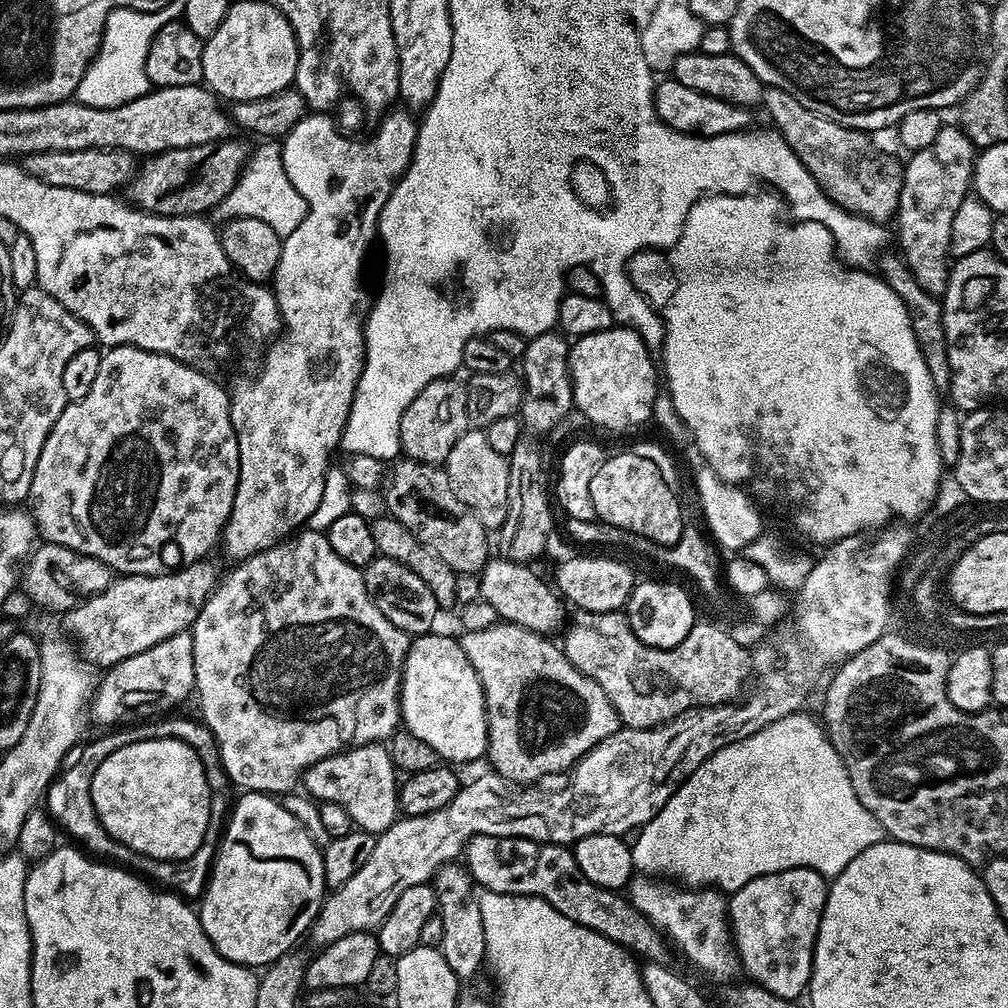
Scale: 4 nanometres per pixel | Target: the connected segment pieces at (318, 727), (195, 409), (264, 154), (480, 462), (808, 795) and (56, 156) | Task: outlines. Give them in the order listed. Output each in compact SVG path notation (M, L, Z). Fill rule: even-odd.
M300 530L280 541L273 548L262 550L253 556L239 561L228 577L219 581L218 587L202 606L198 618L190 629L194 646L194 689L195 699L200 699L202 723L212 731L216 745L220 751L220 765L229 781L244 788L245 793L263 792L265 794L283 794L291 792L301 783L306 769L314 762L322 762L322 758L334 756L355 744L378 744L387 742L401 727L400 719L400 679L406 662L409 633L398 630L378 606L370 598L366 590L364 573L350 562L342 562L338 554L334 554L334 546L330 546L324 532Z
M129 344L109 347L100 357L98 374L94 377L90 391L84 397L69 402L62 414L58 414L58 422L54 422L42 446L42 454L38 454L38 466L34 466L34 482L30 482L27 503L32 504L30 515L36 521L39 539L45 544L66 546L90 558L98 558L98 562L111 568L113 573L125 576L165 575L166 570L173 567L172 551L176 551L177 558L184 564L194 564L198 558L207 557L207 552L215 544L217 547L221 543L224 527L234 506L240 473L238 438L234 434L230 418L230 392L227 387L223 388L218 381L212 379L216 378L166 354L142 350Z
M260 142L257 148L253 147L251 149L248 162L244 166L244 172L238 178L234 188L230 190L230 194L226 194L226 198L220 204L218 212L219 215L224 215L224 218L233 216L258 218L262 222L266 222L266 226L270 226L270 230L274 230L281 238L290 235L296 229L298 222L302 222L302 218L308 213L308 207L302 198L302 194L298 194L298 190L294 190L290 178L286 178L286 170L280 164L279 143Z
M469 430L454 442L454 450L450 450L446 461L446 471L450 486L461 502L473 512L480 524L488 531L499 531L504 524L507 510L507 482L509 457L498 454L498 450L490 447L483 430Z
M799 711L786 718L778 718L778 722L770 722L770 726L750 734L750 738L742 738L738 742L728 744L725 748L719 748L714 755L706 758L702 766L698 766L698 770L691 772L676 787L676 792L666 802L666 806L662 806L662 810L654 814L650 823L644 825L642 838L639 839L639 843L631 847L633 869L637 873L653 878L671 878L690 888L715 886L719 891L731 894L737 892L742 886L746 886L746 882L754 878L791 868L809 868L819 876L835 878L838 874L842 874L842 870L846 870L846 866L850 866L850 862L854 862L854 858L858 858L858 854L862 854L862 850L866 850L871 844L879 844L885 839L884 825L879 824L872 817L870 810L862 806L858 794L854 794L854 786L850 782L850 774L846 770L844 759L836 753L836 747L828 739L825 729L804 715L803 711Z
M87 148L86 150L50 150L23 157L26 174L34 174L50 186L66 186L70 190L82 190L103 196L123 189L138 167L135 155L121 148Z

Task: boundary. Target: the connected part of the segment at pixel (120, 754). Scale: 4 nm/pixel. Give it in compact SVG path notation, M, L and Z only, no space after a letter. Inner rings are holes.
M171 736L139 740L114 750L98 766L98 770L94 770L92 779L92 801L102 827L122 846L138 855L158 860L183 861L198 850L210 823L213 791L196 751L186 742L173 740Z

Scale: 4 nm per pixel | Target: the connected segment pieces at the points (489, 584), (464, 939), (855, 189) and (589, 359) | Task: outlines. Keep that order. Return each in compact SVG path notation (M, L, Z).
M503 558L489 559L485 567L478 573L480 578L480 598L490 602L490 606L494 606L494 610L498 610L501 621L517 624L531 632L553 634L552 632L557 631L556 633L559 633L566 624L566 615L564 616L565 601L558 595L556 588L548 580L547 584L534 569L535 567L518 564L513 560Z
M459 863L444 864L432 880L436 890L438 916L443 920L444 936L439 946L443 957L450 965L450 970L462 982L468 981L480 966L483 967L485 954L485 930L482 925L481 907L478 906L474 882L467 869Z
M765 87L762 108L768 111L775 131L798 154L798 158L814 174L818 186L838 206L846 211L868 218L875 224L891 221L900 205L900 191L904 181L901 161L879 156L872 149L869 133L847 128L830 118L822 118L786 90Z
M613 326L598 334L579 337L568 350L575 411L580 411L590 423L600 428L636 428L639 424L649 423L658 391L658 364L652 361L652 356L653 353L642 342L635 328Z

